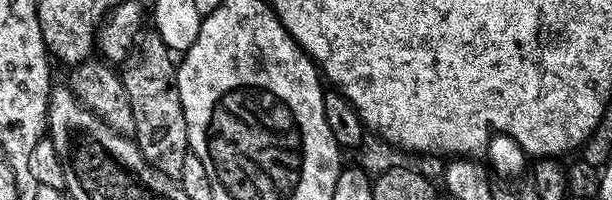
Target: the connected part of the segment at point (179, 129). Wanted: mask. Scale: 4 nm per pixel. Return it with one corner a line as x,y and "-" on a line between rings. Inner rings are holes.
147,29
135,42
135,50
121,71
125,93
133,109
133,138
141,149
143,163
148,168
156,167
161,174
171,177
179,176
181,165
185,162
185,153
189,150
185,109
181,109
179,86
175,80
176,70
177,63
173,58
173,52
167,48
165,41
161,41
154,29

